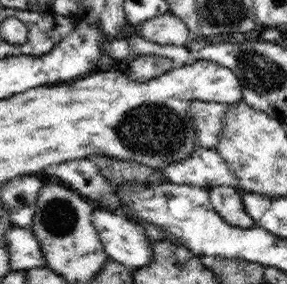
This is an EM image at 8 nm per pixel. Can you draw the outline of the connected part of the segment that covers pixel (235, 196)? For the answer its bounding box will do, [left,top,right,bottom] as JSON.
[209,186,254,228]

